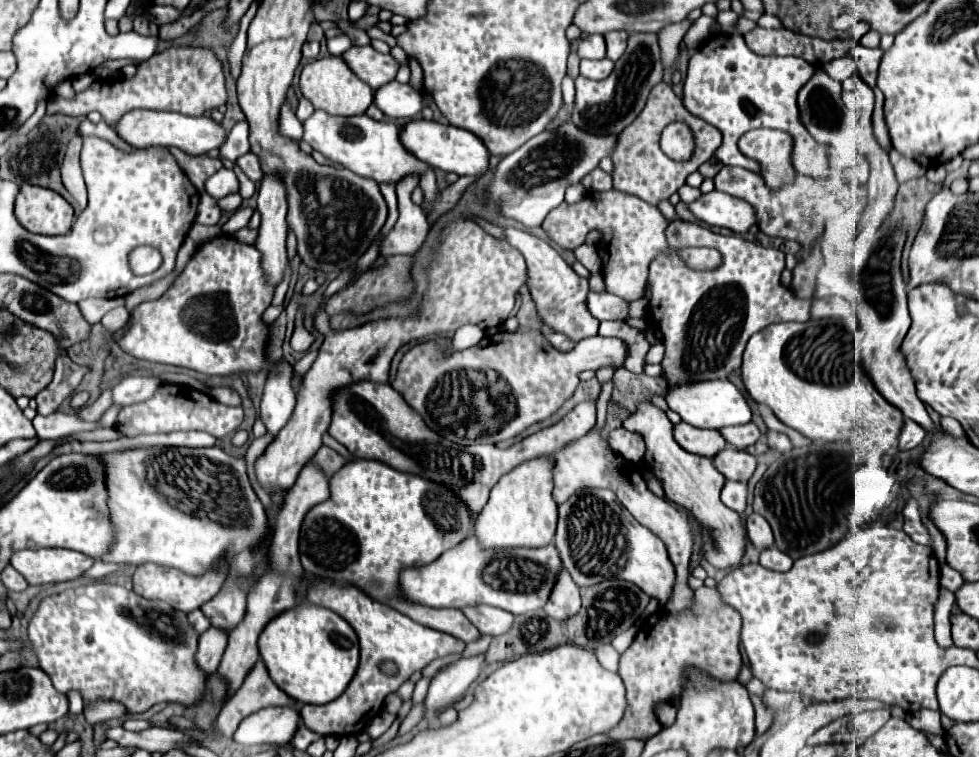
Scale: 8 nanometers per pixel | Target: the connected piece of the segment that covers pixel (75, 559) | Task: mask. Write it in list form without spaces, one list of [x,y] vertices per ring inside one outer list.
[[[65,548],[19,550],[11,556],[13,568],[33,586],[79,578],[93,566],[93,562],[93,558]]]

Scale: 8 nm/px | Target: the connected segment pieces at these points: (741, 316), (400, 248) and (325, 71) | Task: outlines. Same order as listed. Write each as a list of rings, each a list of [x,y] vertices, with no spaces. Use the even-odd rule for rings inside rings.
[[[675,220],[667,228],[667,240],[671,248],[687,248],[687,246],[707,246],[717,248],[723,254],[723,264],[713,272],[695,272],[689,270],[677,256],[659,256],[649,266],[647,278],[647,298],[649,298],[649,314],[653,326],[663,334],[665,358],[663,378],[667,380],[669,388],[681,384],[695,384],[705,380],[723,380],[729,378],[731,372],[739,370],[741,356],[745,350],[747,340],[763,330],[769,324],[777,322],[807,322],[811,318],[811,300],[795,296],[789,288],[781,286],[779,276],[785,268],[785,254],[777,248],[763,248],[761,244],[753,244],[749,240],[737,236],[721,236],[715,234],[699,224]]]
[[[405,176],[401,184],[397,184],[397,198],[399,198],[399,220],[395,228],[387,234],[381,244],[381,256],[395,256],[395,254],[413,254],[421,248],[427,238],[429,224],[427,214],[421,206],[411,202],[411,192],[419,184],[419,176]]]
[[[327,56],[309,62],[301,72],[301,92],[311,100],[315,108],[321,108],[335,116],[363,114],[373,102],[373,90],[353,74],[353,70],[347,66],[347,62],[343,62],[341,56]]]

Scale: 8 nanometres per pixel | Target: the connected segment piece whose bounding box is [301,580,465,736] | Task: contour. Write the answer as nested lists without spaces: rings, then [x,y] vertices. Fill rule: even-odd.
[[[319,580],[309,590],[307,600],[317,606],[331,608],[343,620],[347,620],[353,626],[353,630],[357,632],[359,646],[361,646],[359,668],[357,668],[355,678],[351,680],[349,688],[345,690],[345,694],[341,694],[341,698],[337,698],[337,702],[329,702],[329,706],[305,704],[301,708],[301,718],[303,718],[305,726],[323,736],[327,736],[327,734],[333,734],[333,736],[361,734],[367,728],[367,722],[373,720],[381,712],[385,696],[395,692],[413,672],[423,670],[435,658],[443,658],[449,654],[461,654],[465,650],[465,642],[457,640],[445,632],[437,632],[427,626],[421,626],[419,622],[411,620],[409,616],[401,614],[399,610],[391,608],[389,604],[377,602],[357,588],[341,588],[341,586],[333,586],[333,584],[321,584],[321,580]],[[383,662],[397,664],[397,674],[381,672]]]

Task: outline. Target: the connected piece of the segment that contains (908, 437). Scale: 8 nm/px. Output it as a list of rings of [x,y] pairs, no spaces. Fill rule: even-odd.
[[[905,420],[905,426],[899,436],[899,450],[911,450],[919,446],[925,440],[925,436],[927,436],[927,430],[921,428],[921,424],[913,420]]]

